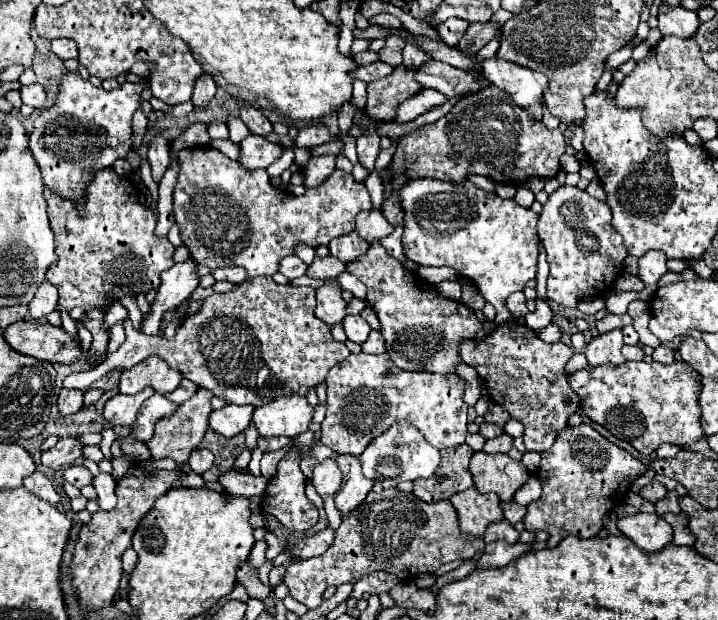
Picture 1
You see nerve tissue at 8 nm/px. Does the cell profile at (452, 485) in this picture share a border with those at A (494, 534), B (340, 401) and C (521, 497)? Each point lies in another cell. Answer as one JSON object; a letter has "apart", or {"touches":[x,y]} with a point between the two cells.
{"A":"apart","B":{"touches":[452,447]},"C":"apart"}

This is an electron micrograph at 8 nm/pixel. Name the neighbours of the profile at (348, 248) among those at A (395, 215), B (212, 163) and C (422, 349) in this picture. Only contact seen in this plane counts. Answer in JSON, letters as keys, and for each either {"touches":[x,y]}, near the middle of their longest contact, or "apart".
{"A":"apart","B":{"touches":[341,236]},"C":{"touches":[359,257]}}

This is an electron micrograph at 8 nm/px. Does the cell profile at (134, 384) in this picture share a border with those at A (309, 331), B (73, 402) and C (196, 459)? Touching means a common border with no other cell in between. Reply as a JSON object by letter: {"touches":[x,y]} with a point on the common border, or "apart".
{"A":{"touches":[158,357]},"B":"apart","C":"apart"}

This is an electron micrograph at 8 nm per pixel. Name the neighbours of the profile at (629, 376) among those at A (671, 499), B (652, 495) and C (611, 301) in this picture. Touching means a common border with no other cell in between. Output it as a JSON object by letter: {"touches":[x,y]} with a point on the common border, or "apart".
{"A":"apart","B":"apart","C":"apart"}

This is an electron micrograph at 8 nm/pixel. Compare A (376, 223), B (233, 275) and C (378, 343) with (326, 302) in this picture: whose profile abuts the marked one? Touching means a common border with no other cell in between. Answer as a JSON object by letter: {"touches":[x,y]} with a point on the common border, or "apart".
{"A":"apart","B":"apart","C":"apart"}

